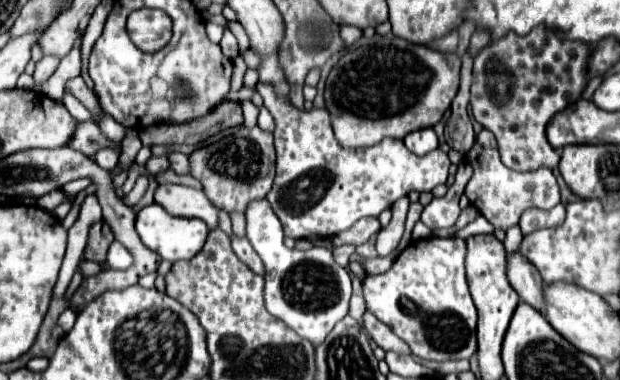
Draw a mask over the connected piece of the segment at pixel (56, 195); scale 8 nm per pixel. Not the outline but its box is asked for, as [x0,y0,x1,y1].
[38,190,66,206]

